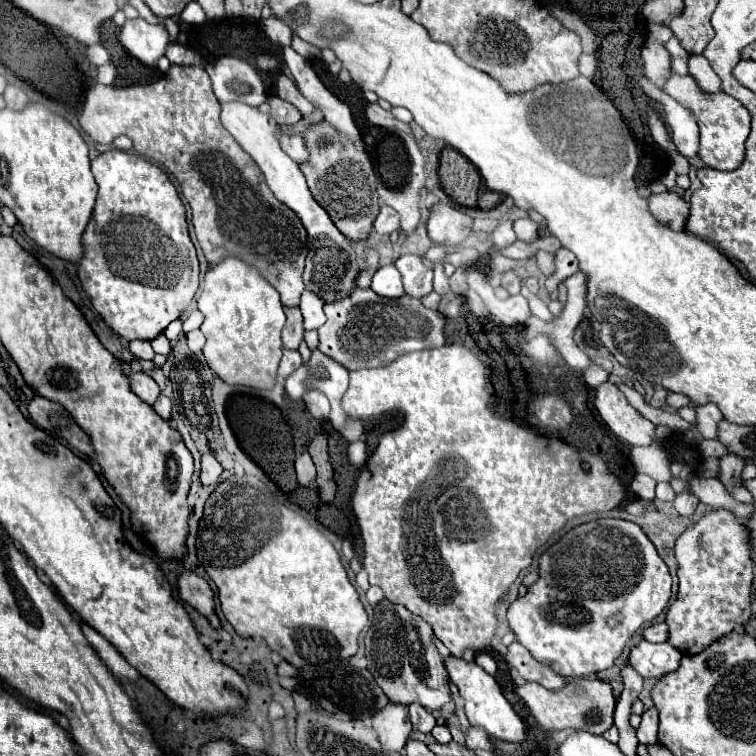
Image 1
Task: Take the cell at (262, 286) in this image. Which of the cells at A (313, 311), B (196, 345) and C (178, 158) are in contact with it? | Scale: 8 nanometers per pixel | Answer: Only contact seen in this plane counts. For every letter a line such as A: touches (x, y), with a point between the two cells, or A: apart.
A: apart
B: touches (204, 338)
C: touches (256, 270)

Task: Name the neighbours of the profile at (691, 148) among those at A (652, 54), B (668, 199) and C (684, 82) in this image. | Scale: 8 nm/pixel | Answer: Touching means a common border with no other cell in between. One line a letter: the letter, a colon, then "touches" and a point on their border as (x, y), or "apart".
A: touches (652, 81)
B: apart
C: touches (691, 111)

